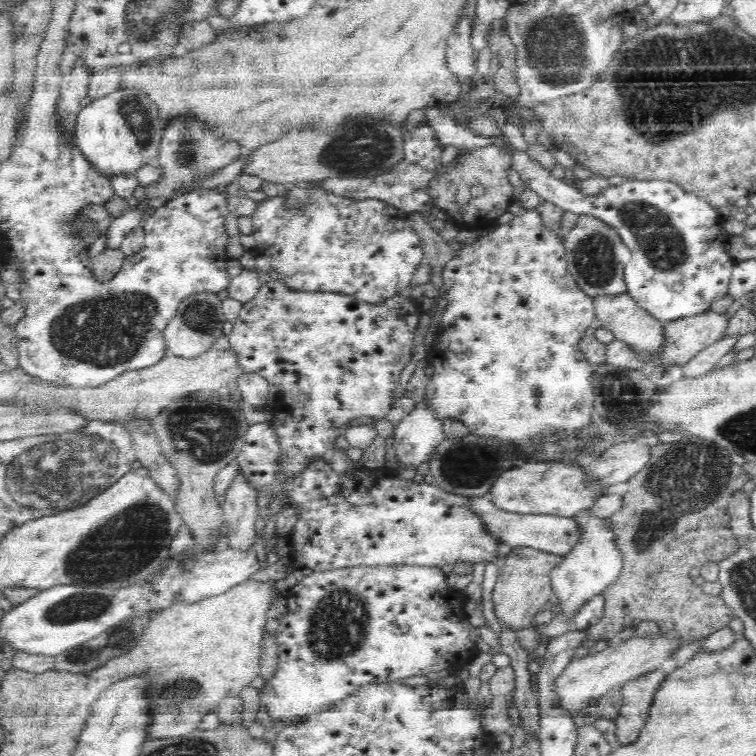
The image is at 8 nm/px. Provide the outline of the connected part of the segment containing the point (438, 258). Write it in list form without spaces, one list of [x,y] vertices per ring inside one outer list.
[[[418,212],[404,214],[405,221],[410,228],[417,232],[420,239],[420,246],[423,252],[423,259],[430,264],[430,281],[434,286],[440,286],[444,280],[444,267],[454,256],[455,244],[445,242],[440,235],[432,229],[426,217]]]

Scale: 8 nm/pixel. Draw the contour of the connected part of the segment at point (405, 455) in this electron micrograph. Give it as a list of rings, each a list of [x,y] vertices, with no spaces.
[[[417,403],[415,409],[393,431],[394,456],[398,467],[416,469],[429,462],[445,440],[443,422]]]

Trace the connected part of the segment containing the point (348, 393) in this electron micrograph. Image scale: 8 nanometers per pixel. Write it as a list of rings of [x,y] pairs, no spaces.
[[[276,278],[260,284],[254,296],[250,297],[250,300],[247,300],[243,304],[242,310],[235,316],[232,331],[229,334],[229,343],[230,347],[234,347],[234,349],[240,351],[240,357],[242,357],[240,363],[244,365],[244,372],[258,372],[260,375],[266,377],[270,384],[277,384],[286,402],[286,410],[273,414],[271,421],[268,422],[269,427],[274,431],[275,438],[277,438],[279,448],[279,455],[275,462],[275,466],[277,466],[275,470],[275,480],[277,480],[277,482],[290,484],[290,482],[294,482],[296,478],[300,478],[314,462],[328,458],[335,449],[336,440],[338,440],[340,436],[345,436],[346,432],[350,430],[350,426],[352,426],[350,422],[352,422],[354,418],[367,416],[375,420],[380,420],[386,416],[393,403],[392,395],[398,392],[399,375],[412,356],[414,332],[421,314],[422,310],[417,301],[408,300],[399,293],[388,298],[385,304],[382,304],[380,307],[374,307],[344,293],[292,288],[290,285],[286,285],[286,283]]]

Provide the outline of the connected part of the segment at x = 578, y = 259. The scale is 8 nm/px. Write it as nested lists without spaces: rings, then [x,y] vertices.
[[[578,213],[572,228],[563,229],[565,257],[570,274],[576,279],[586,294],[617,293],[626,291],[624,267],[631,259],[631,250],[620,238],[620,233],[612,225],[594,215]]]

